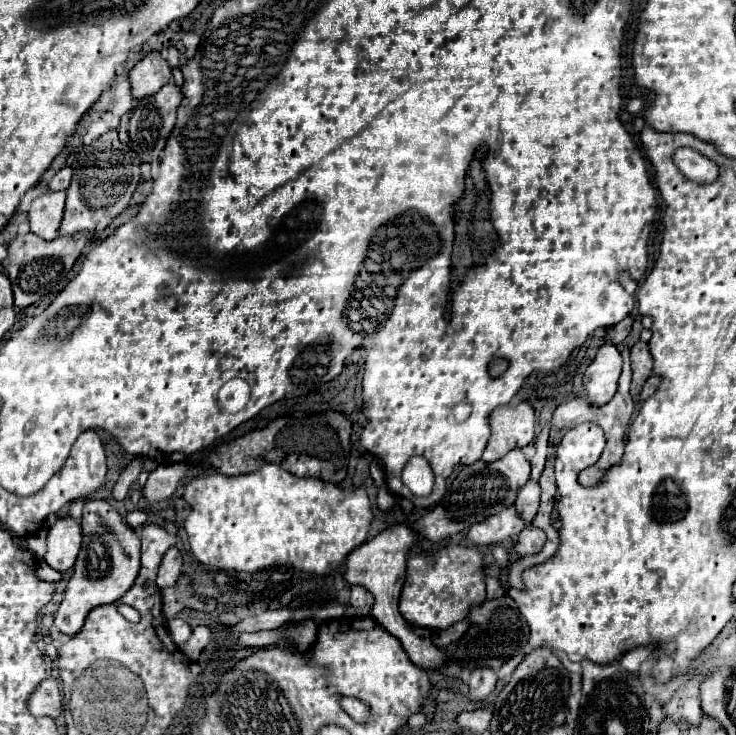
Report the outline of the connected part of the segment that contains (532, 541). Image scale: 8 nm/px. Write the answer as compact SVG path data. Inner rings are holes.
M529 526L519 534L517 546L513 548L511 554L513 554L513 558L525 556L525 554L535 554L535 552L541 552L543 544L545 544L545 532L541 528Z

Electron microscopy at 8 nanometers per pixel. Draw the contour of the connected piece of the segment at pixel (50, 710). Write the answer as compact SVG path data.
M45 678L33 694L27 698L27 708L33 716L51 716L57 718L61 714L61 692L59 682L55 678Z

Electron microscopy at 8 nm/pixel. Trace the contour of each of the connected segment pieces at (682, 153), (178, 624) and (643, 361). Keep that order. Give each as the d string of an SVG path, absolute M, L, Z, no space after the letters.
M681 148L673 154L673 164L681 170L683 176L695 182L715 182L717 180L717 164L703 154L697 154L695 150Z
M169 620L169 634L175 644L185 644L191 638L191 626L185 620Z
M637 342L631 348L631 366L633 366L633 382L631 382L631 394L637 398L641 394L641 386L653 372L653 356L649 352L647 342Z

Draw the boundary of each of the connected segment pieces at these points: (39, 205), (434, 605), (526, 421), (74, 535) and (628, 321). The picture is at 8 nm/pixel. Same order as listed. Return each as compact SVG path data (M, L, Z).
M43 192L39 198L31 202L29 208L29 224L31 232L53 240L59 236L59 226L63 220L63 206L65 206L65 192Z
M449 544L433 554L433 558L427 556L413 556L407 562L407 582L405 590L401 592L401 602L399 610L407 618L409 624L413 626L425 626L431 630L445 630L457 620L463 620L471 608L471 604L483 602L485 596L485 582L483 582L483 572L481 572L483 556L477 548L469 546L459 546L459 544Z
M527 402L495 408L489 416L489 424L491 438L483 452L485 462L495 462L503 458L505 452L527 446L537 433L535 410Z
M63 516L51 526L47 534L47 554L43 558L51 568L65 574L73 568L79 548L81 548L81 524Z
M627 316L625 320L621 320L621 324L617 324L617 326L613 326L613 328L609 328L609 330L607 330L605 340L611 340L611 342L615 342L615 344L621 344L621 342L625 340L625 336L629 334L631 324L633 324L633 318L631 318L631 316Z

